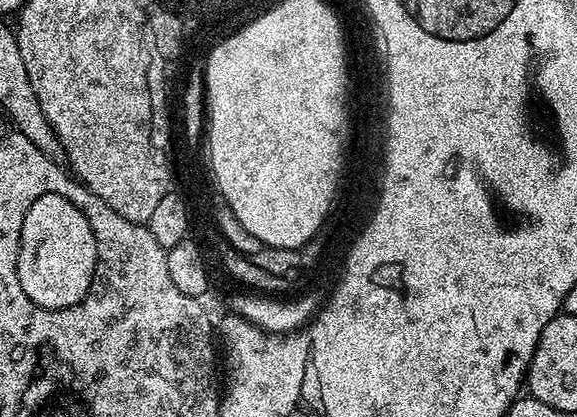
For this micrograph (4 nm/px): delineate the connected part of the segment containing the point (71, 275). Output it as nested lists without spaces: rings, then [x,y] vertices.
[[[65,193],[41,195],[28,210],[21,226],[17,277],[24,294],[45,309],[66,309],[79,304],[91,288],[97,261],[94,228],[77,203]]]

